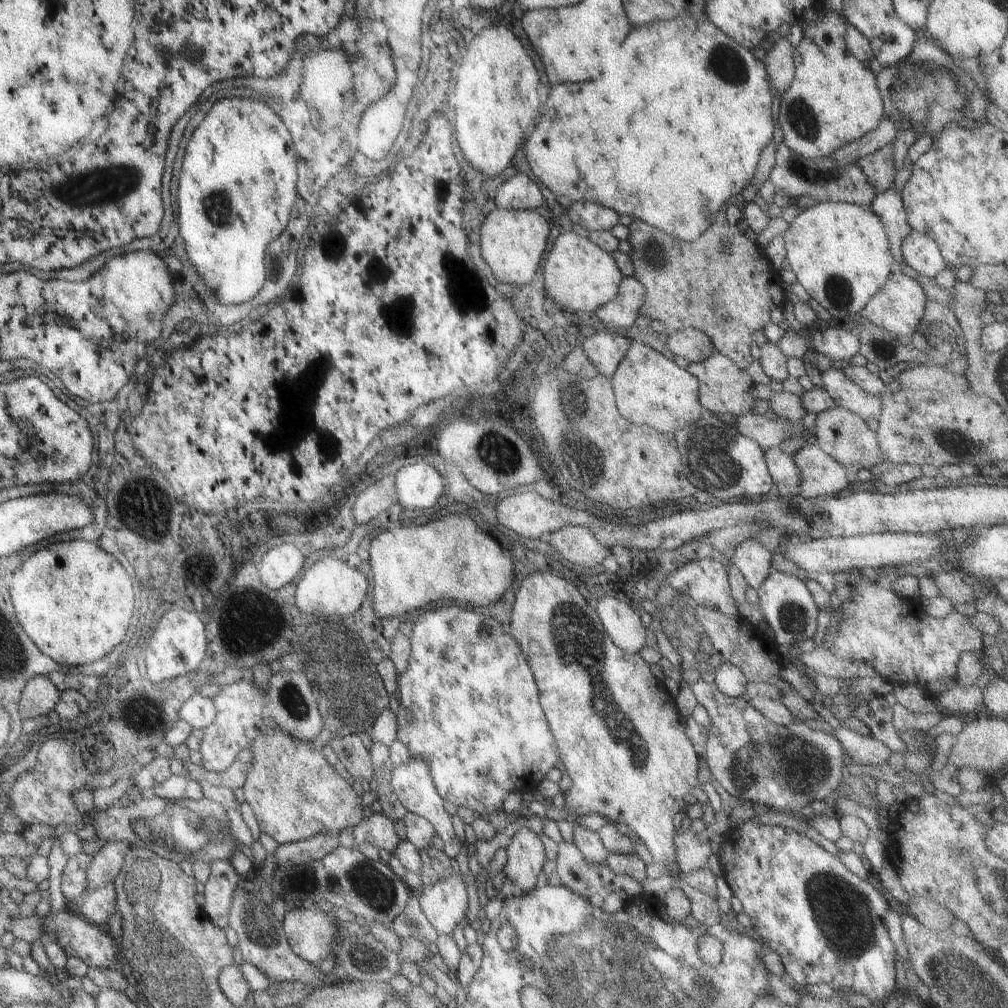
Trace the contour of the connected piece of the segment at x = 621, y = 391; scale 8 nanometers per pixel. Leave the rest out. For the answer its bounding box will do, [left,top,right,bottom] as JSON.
[609,341,703,433]

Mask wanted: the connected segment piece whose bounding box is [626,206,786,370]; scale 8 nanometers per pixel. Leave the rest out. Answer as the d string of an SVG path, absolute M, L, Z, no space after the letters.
M721 206L711 226L691 242L673 238L639 219L633 219L628 225L626 240L631 246L628 254L633 265L631 276L644 288L644 301L639 307L639 316L663 322L669 333L690 328L700 330L709 338L713 351L745 370L753 362L749 355L751 334L759 332L770 321L768 312L771 308L782 307L785 302L785 288L782 286L784 276L773 271L763 258L761 248L746 238L745 219L741 217L737 224L729 225L725 212L725 206Z

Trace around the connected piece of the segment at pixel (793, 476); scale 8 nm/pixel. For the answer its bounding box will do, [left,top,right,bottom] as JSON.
[763,446,799,486]

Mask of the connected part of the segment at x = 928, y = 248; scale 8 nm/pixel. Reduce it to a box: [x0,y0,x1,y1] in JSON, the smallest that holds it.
[902,231,946,277]

